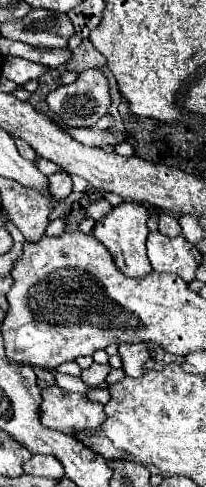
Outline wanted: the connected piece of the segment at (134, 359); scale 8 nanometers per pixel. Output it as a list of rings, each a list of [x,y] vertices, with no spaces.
[[[154,342],[140,344],[122,344],[118,346],[122,358],[122,372],[132,378],[140,378],[140,374],[148,370],[162,370],[170,363],[182,364],[185,357],[175,356]]]

